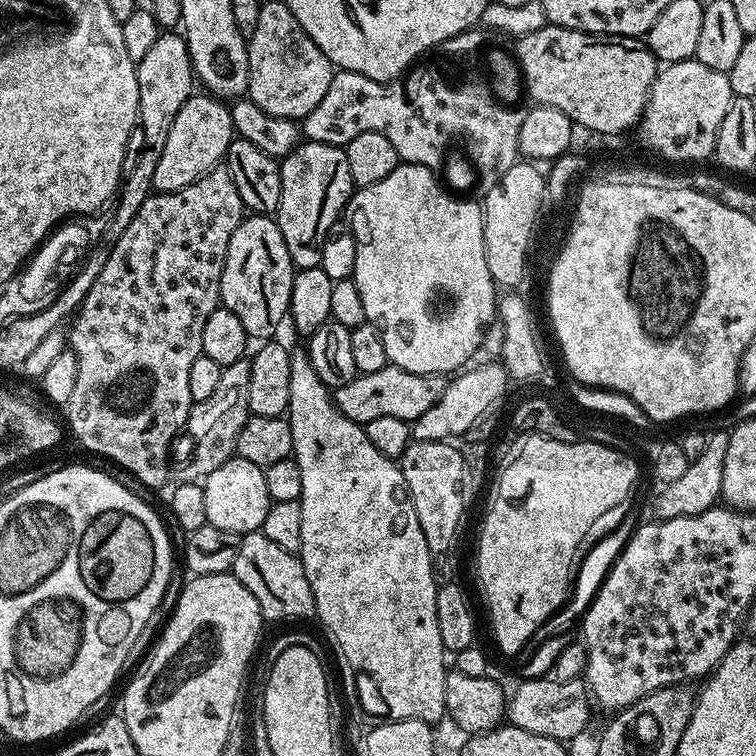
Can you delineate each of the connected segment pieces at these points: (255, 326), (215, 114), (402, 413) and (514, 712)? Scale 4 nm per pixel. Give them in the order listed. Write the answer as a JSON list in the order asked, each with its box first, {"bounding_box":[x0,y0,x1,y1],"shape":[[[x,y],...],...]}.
[{"bounding_box":[220,214,294,337],"shape":[[[268,214],[249,215],[241,220],[228,243],[220,279],[220,304],[228,308],[230,314],[236,315],[238,322],[242,322],[242,326],[248,331],[249,337],[275,337],[272,335],[275,334],[276,327],[288,316],[293,275],[294,265],[290,258],[290,250],[286,250],[286,238],[282,238],[282,230],[277,226],[275,219]]]},{"bounding_box":[152,94,234,192],"shape":[[[193,94],[182,110],[178,110],[178,115],[170,125],[166,147],[162,150],[162,158],[158,158],[158,167],[152,179],[152,187],[156,192],[182,190],[227,157],[228,147],[234,138],[229,105],[211,94],[203,95]]]},{"bounding_box":[334,363,445,426],"shape":[[[389,363],[382,370],[359,373],[350,382],[339,385],[335,389],[334,399],[338,410],[342,410],[346,418],[361,426],[370,423],[373,418],[402,418],[413,422],[420,415],[426,414],[426,410],[442,398],[445,385],[443,375],[414,374],[410,370],[402,370]]]},{"bounding_box":[506,679,593,742],"shape":[[[583,679],[572,681],[524,680],[506,700],[506,720],[511,727],[530,730],[561,742],[569,742],[584,732],[592,716],[593,701]]]}]

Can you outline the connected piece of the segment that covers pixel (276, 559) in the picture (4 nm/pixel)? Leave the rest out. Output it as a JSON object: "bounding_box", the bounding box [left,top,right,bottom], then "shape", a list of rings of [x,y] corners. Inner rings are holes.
{"bounding_box":[231,531,315,621],"shape":[[[263,531],[245,532],[240,537],[238,558],[234,558],[231,575],[236,576],[254,598],[258,598],[260,615],[265,621],[296,620],[299,616],[311,617],[315,613],[314,594],[299,555],[282,550],[282,546],[270,542]]]}

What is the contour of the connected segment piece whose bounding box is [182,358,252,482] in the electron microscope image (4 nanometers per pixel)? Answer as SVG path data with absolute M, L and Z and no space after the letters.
M245 358L233 364L223 365L224 373L218 378L218 387L210 398L193 403L192 413L188 416L186 434L196 436L196 464L183 465L183 479L188 482L208 476L222 462L226 462L236 451L236 439L242 426L248 421L248 387L250 386L251 359Z

